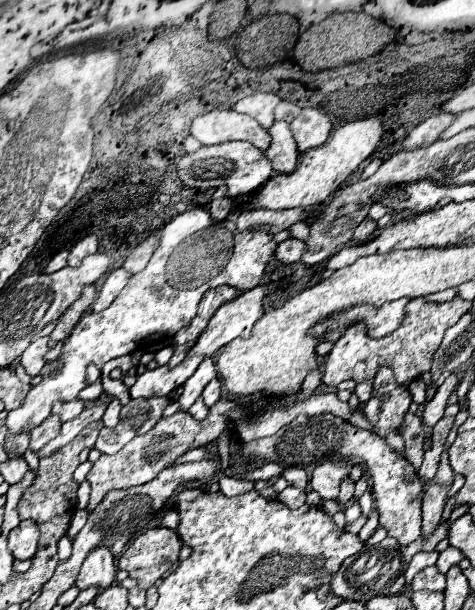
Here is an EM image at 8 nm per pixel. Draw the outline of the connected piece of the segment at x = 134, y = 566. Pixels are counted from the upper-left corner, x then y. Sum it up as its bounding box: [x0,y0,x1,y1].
[118,527,182,589]

